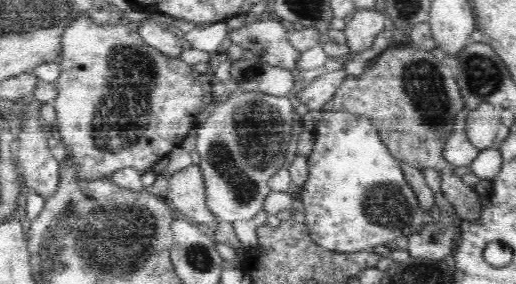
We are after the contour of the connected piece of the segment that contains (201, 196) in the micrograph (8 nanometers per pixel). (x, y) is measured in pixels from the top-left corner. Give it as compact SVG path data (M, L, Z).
M191 165L185 167L185 169L176 172L168 181L167 193L163 195L169 200L169 204L172 208L177 209L187 216L187 219L197 221L198 223L209 223L209 221L215 220L215 216L212 211L209 211L208 204L205 203L205 182L203 173L199 168L199 165Z

